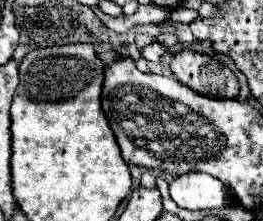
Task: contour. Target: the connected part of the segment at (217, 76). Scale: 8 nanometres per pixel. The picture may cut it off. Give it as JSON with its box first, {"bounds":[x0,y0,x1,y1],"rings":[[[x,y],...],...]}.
{"bounds":[171,50,239,98],"rings":[[[191,50],[177,52],[171,60],[171,70],[181,84],[193,88],[203,96],[237,98],[239,94],[237,76],[211,56]]]}

